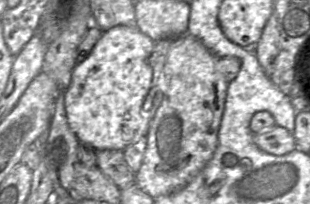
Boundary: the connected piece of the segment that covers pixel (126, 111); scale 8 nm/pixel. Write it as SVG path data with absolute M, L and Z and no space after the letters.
M115 26L102 35L83 62L77 63L72 71L72 80L65 93L65 109L70 128L79 142L99 150L121 150L137 143L146 136L150 126L150 110L153 105L151 83L153 69L150 56L155 41L138 28Z

